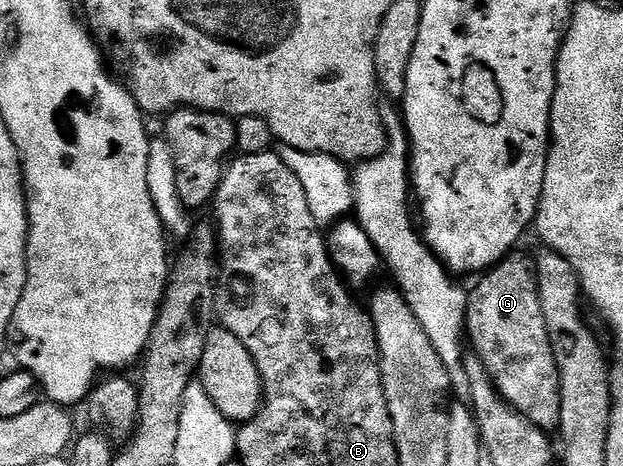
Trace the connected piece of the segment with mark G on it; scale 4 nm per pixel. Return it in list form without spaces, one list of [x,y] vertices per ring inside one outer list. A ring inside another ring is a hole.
[[[518,253],[503,258],[477,279],[478,287],[469,291],[464,330],[469,345],[470,342],[474,345],[473,353],[486,365],[486,372],[498,393],[528,420],[550,432],[558,426],[562,411],[558,361],[554,358],[554,346],[546,326],[536,270],[530,267],[524,255]]]

